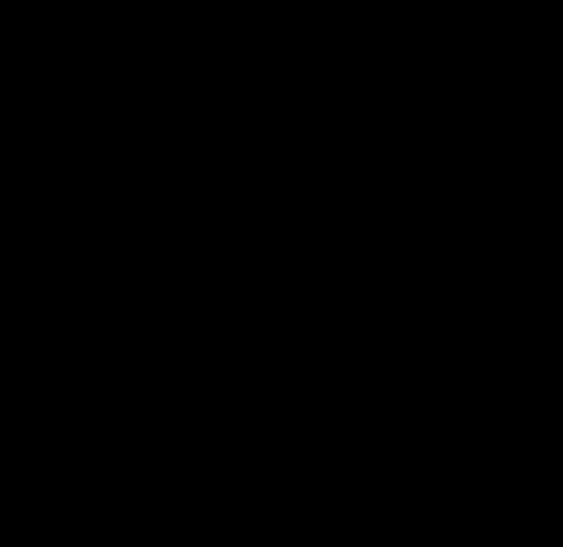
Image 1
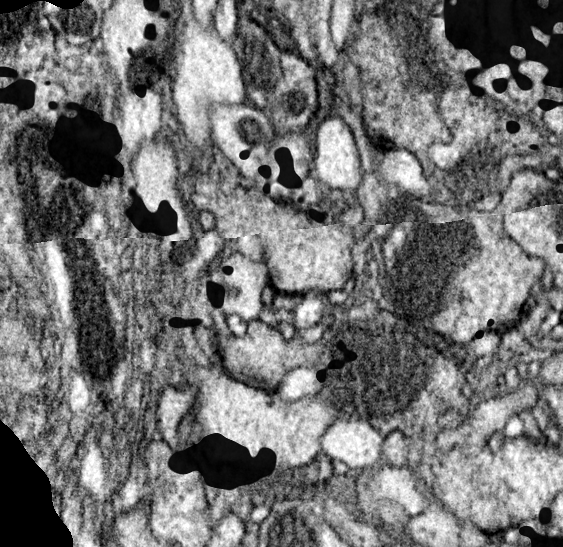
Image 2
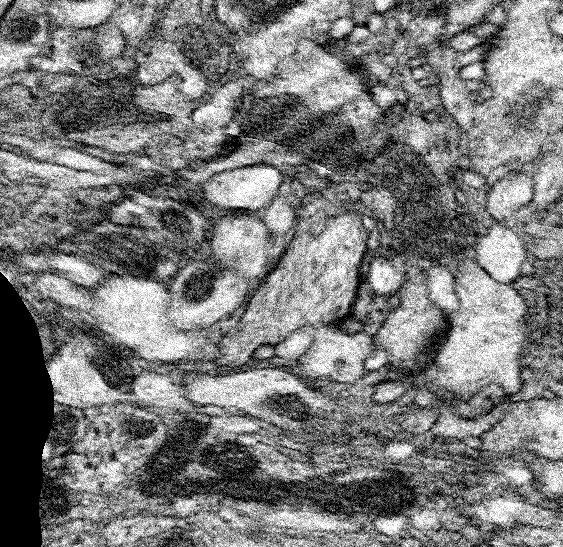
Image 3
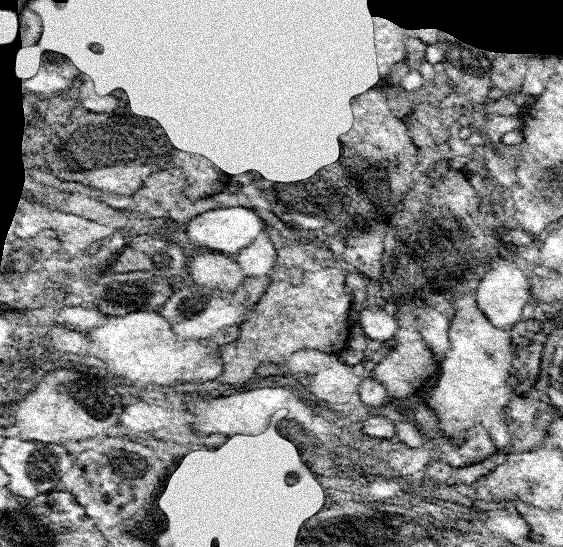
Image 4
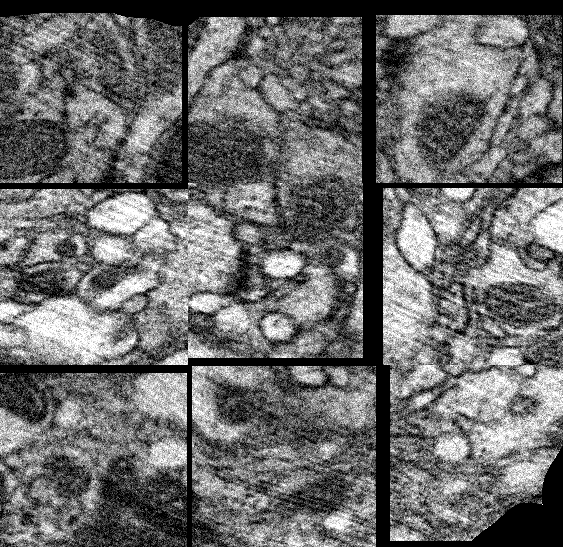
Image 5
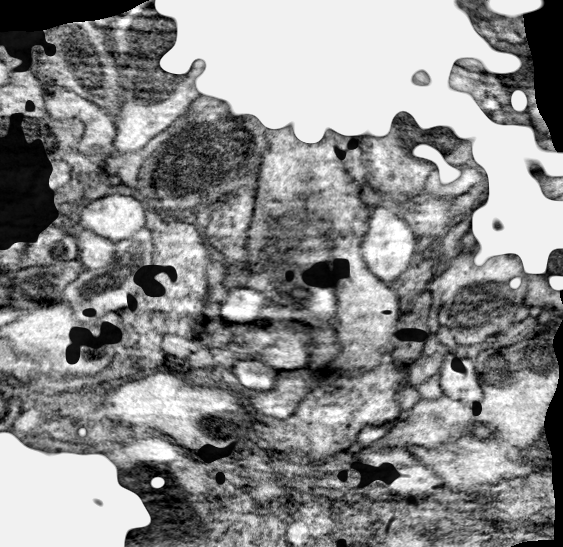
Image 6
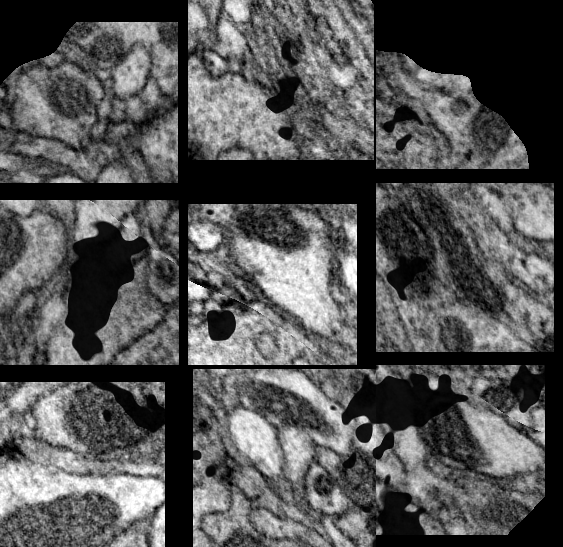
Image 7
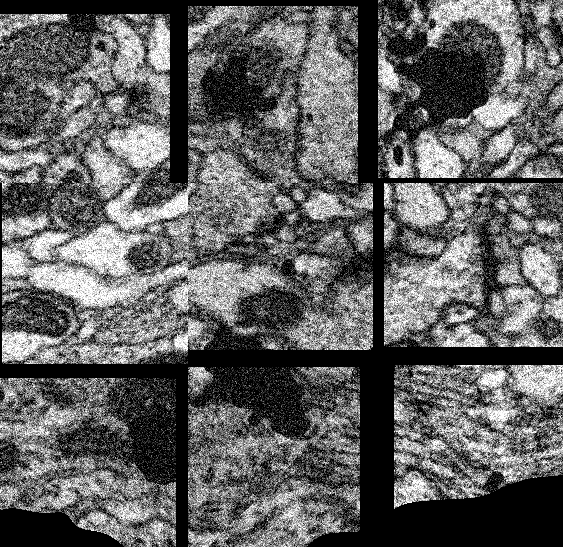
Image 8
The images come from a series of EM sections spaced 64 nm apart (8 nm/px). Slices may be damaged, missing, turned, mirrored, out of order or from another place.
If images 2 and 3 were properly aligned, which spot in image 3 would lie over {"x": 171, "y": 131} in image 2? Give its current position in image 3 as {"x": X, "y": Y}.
{"x": 175, "y": 369}

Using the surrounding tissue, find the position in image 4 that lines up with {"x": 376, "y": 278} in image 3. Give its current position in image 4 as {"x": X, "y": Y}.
{"x": 367, "y": 324}

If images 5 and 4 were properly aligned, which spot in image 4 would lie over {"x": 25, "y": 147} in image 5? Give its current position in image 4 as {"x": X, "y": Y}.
{"x": 138, "y": 138}

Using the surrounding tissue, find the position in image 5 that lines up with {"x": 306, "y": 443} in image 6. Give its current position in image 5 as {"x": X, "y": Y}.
{"x": 346, "y": 416}

